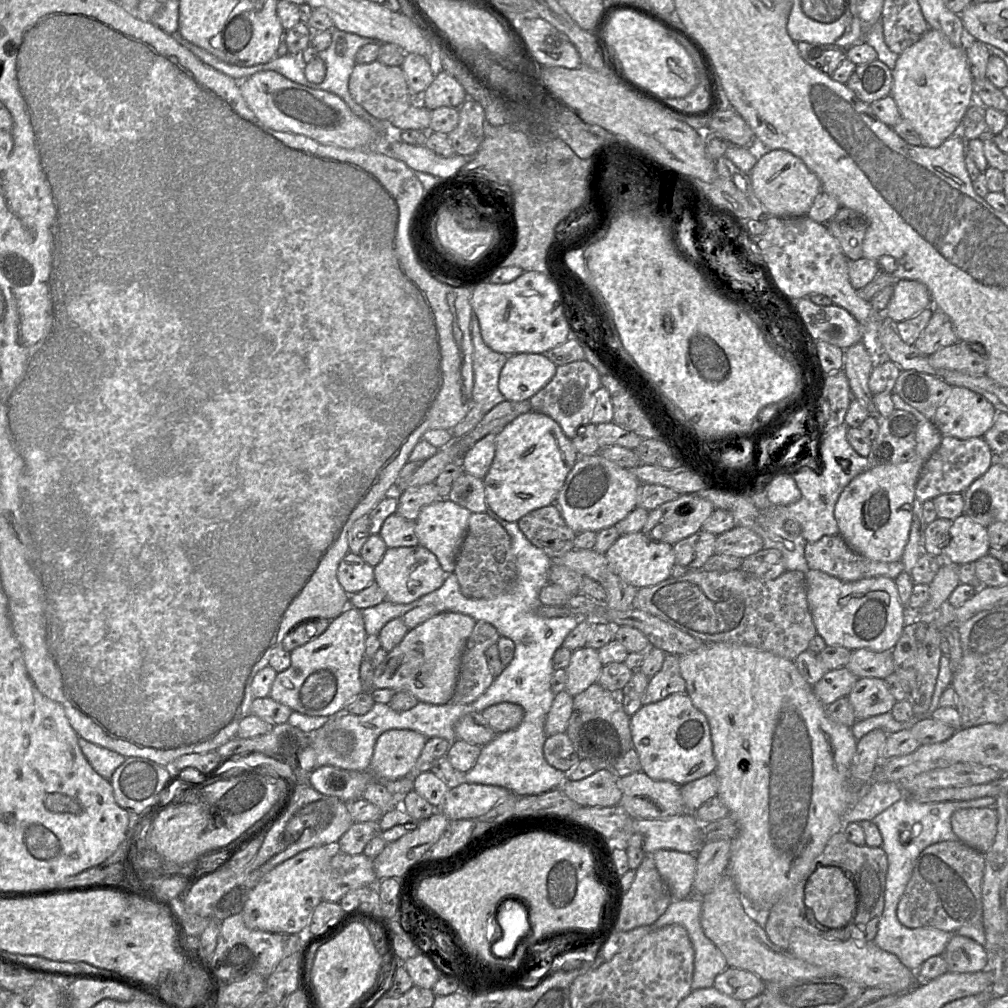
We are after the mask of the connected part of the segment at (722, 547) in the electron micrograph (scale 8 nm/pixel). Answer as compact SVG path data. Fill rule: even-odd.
M734 527L716 537L714 554L745 558L764 549L763 545L762 538L751 529Z

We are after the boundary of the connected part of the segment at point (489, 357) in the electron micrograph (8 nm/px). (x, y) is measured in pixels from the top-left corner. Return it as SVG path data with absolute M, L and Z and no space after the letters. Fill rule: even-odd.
M472 309L471 317L471 337L473 342L473 372L474 372L474 386L472 391L473 405L479 406L484 413L489 412L497 404L504 399L499 391L498 381L500 372L505 365L509 356L503 353L492 350L483 340L478 317L474 314Z

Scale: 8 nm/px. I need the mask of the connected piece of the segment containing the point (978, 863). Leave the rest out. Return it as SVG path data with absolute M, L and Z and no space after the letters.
M942 841L926 847L898 903L898 920L908 928L932 927L945 932L982 923L984 869L985 853L961 841Z

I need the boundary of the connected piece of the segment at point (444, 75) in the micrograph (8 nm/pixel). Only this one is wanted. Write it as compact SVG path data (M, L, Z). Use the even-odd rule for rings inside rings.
M442 70L435 75L420 98L415 99L429 111L439 107L458 109L467 99L467 93L453 76Z

